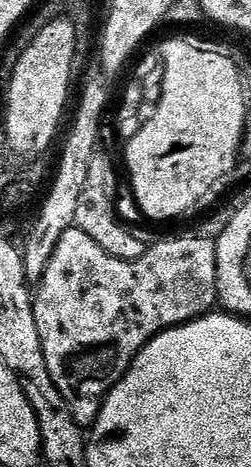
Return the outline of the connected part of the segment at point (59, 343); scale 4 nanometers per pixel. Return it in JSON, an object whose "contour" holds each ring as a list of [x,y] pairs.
{"contour":[[[73,226],[68,231],[62,233],[61,240],[58,241],[54,249],[53,257],[45,271],[44,278],[38,284],[38,290],[34,295],[34,317],[38,321],[38,337],[42,337],[42,353],[46,353],[46,369],[50,369],[50,377],[54,377],[54,385],[62,393],[74,421],[81,429],[91,428],[95,423],[98,413],[102,409],[104,399],[109,391],[116,386],[116,382],[127,373],[130,365],[138,357],[138,353],[147,345],[154,336],[161,335],[169,327],[180,327],[184,323],[191,323],[192,320],[200,318],[202,315],[209,314],[217,306],[218,292],[218,257],[216,256],[215,239],[200,235],[184,235],[181,239],[164,239],[161,243],[156,243],[145,250],[140,259],[119,259],[110,257],[106,249],[102,249],[86,233],[82,233],[80,228]]]}

